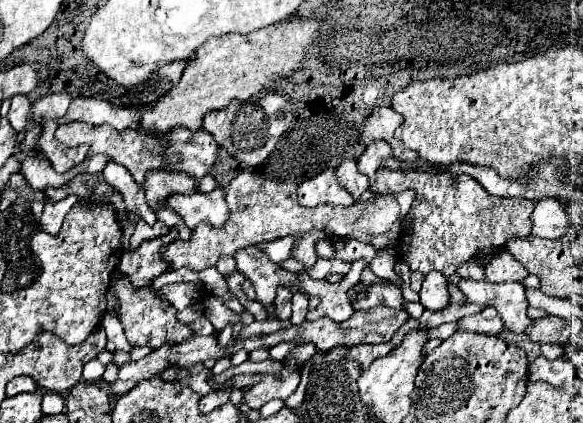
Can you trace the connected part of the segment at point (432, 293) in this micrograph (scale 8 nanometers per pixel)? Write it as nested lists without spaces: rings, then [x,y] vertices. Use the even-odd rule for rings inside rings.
[[[431,271],[429,275],[425,275],[419,297],[421,297],[421,305],[429,311],[445,309],[451,303],[451,299],[449,299],[449,281],[439,271]]]

